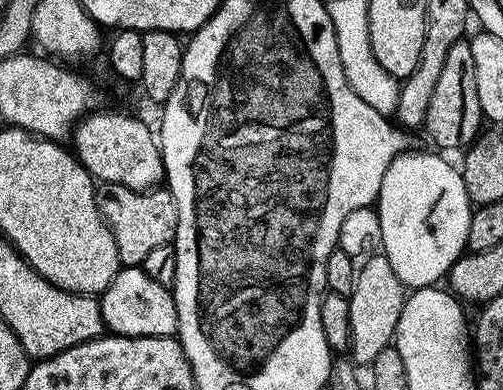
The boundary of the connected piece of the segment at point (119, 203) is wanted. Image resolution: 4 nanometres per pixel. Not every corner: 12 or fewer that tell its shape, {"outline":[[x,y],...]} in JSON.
{"outline":[[103,183],[95,201],[124,266],[174,242],[170,188]]}

